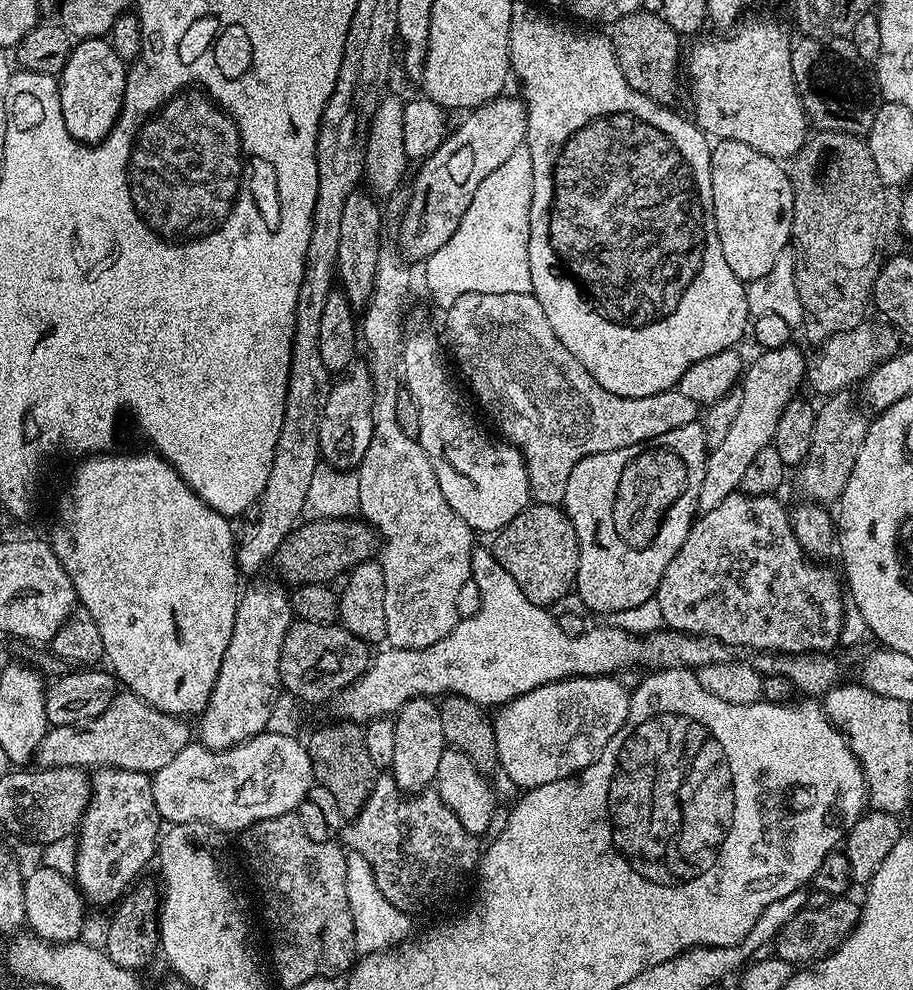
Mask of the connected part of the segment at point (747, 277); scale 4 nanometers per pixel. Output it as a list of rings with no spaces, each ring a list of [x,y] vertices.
[[[716,140],[712,144],[710,158],[710,182],[714,198],[714,218],[718,230],[718,242],[722,242],[722,255],[730,270],[739,280],[745,282],[762,278],[774,266],[778,254],[789,247],[792,239],[792,211],[794,210],[794,190],[785,165],[781,161],[770,158],[754,146],[746,146],[746,142],[733,140]]]

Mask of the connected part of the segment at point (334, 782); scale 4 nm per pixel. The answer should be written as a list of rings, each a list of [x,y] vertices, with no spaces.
[[[351,720],[335,723],[324,724],[321,728],[314,729],[308,740],[306,739],[306,747],[315,783],[330,790],[334,802],[338,802],[341,817],[354,818],[372,792],[374,769],[370,762],[370,754],[366,754],[363,727]]]

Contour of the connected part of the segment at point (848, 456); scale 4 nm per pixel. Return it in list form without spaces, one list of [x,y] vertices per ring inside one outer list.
[[[845,390],[837,392],[823,401],[824,405],[819,405],[814,430],[810,438],[810,450],[808,457],[804,459],[803,464],[799,465],[800,472],[800,492],[805,501],[814,504],[823,504],[825,506],[839,501],[842,490],[846,490],[846,482],[850,482],[850,474],[854,470],[854,462],[858,462],[858,450],[862,450],[862,442],[868,433],[870,423],[869,417],[864,417],[860,413],[861,405],[852,401],[851,391]]]

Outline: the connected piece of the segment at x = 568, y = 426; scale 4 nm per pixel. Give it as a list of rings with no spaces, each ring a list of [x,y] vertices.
[[[531,292],[526,294],[462,294],[446,310],[444,328],[448,331],[448,344],[452,347],[455,367],[468,383],[467,391],[476,395],[475,403],[488,411],[488,416],[500,427],[499,435],[513,444],[522,454],[528,471],[528,490],[531,499],[538,504],[563,505],[566,482],[570,470],[590,454],[602,454],[610,450],[622,450],[626,446],[641,444],[643,440],[666,434],[666,430],[678,430],[678,426],[697,423],[701,405],[696,404],[679,390],[659,392],[646,398],[622,398],[610,394],[558,342],[538,298]]]

